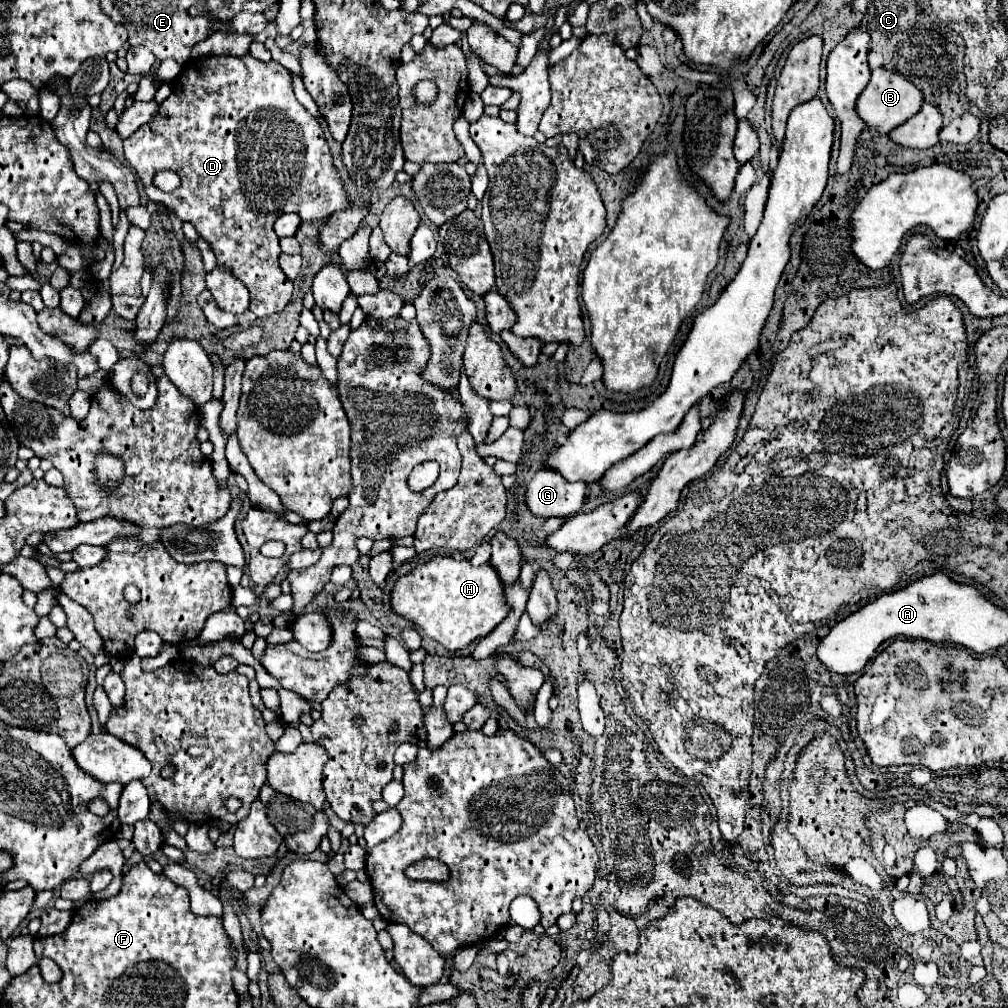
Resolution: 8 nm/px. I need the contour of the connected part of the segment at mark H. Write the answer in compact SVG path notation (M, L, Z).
M434 557L432 561L418 565L410 573L402 575L390 593L390 609L398 613L400 617L412 621L422 629L424 635L438 641L446 651L460 651L468 643L488 635L510 611L506 605L506 597L500 585L500 579L496 577L496 571L486 563L482 567L474 567L470 561L456 561L452 557Z

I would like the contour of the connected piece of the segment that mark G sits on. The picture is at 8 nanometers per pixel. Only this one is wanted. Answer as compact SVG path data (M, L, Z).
M540 469L526 485L526 507L536 517L572 517L586 497L586 483L568 483L552 469Z

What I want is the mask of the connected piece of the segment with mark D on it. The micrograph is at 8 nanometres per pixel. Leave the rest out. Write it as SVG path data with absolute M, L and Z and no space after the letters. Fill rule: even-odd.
M208 55L208 57L200 57L200 59L190 59L188 63L182 65L182 71L180 75L174 79L174 83L170 83L172 87L172 93L166 101L160 103L158 107L158 113L146 123L142 125L132 137L128 137L128 141L124 141L124 157L126 161L132 165L132 169L138 173L142 185L144 185L144 193L150 201L160 201L164 203L168 209L172 209L182 221L188 221L196 227L196 231L200 233L200 237L204 237L216 259L218 259L218 267L224 267L228 269L236 279L240 279L248 291L250 291L250 311L262 319L262 317L268 317L268 315L274 315L278 311L282 311L288 303L290 303L290 297L292 297L292 281L288 281L288 277L284 277L280 265L278 265L278 257L280 257L280 245L278 245L278 237L272 229L274 221L282 215L282 213L296 213L301 218L302 222L305 221L318 221L318 219L326 219L328 213L334 213L334 211L340 211L340 209L346 209L350 199L348 199L348 193L342 185L342 179L340 179L340 173L338 169L334 167L332 163L332 155L330 155L330 149L328 149L328 143L326 143L326 137L324 137L324 131L318 123L318 119L314 119L300 103L298 99L294 97L294 89L292 89L292 73L288 69L284 69L280 63L276 61L270 61L270 63L264 63L264 61L258 61L254 59L252 55L244 55L244 57L232 57L232 55ZM164 169L170 169L174 173L178 173L180 177L180 187L170 191L170 193L164 193L160 189L156 189L152 185L152 177L156 171L164 171Z

